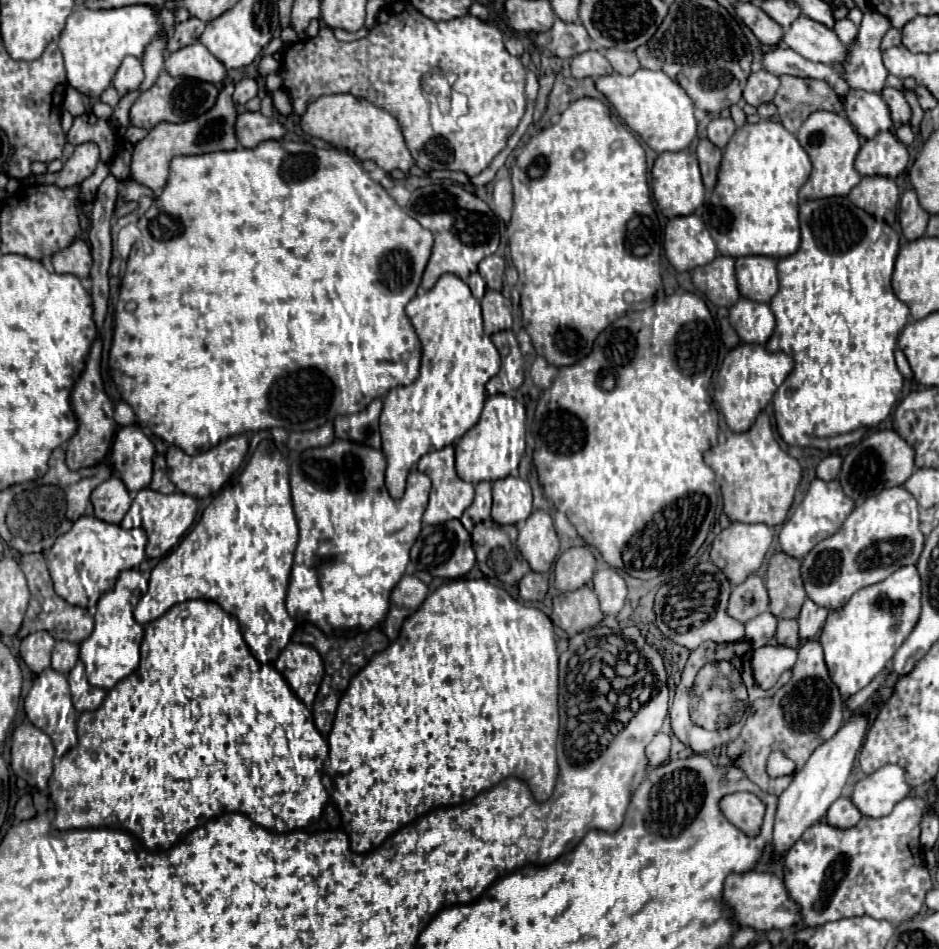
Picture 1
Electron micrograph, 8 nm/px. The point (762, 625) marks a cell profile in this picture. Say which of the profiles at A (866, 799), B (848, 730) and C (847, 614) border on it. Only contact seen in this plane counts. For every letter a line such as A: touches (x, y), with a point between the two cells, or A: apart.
A: apart
B: apart
C: apart

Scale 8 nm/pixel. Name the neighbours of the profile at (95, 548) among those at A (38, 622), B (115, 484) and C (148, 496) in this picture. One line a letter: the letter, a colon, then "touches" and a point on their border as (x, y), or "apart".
A: touches (56, 592)
B: touches (105, 520)
C: touches (138, 528)

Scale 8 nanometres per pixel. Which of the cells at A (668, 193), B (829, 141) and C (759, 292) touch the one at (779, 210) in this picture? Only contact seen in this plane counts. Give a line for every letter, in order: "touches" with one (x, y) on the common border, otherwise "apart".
A: touches (702, 204)
B: touches (811, 165)
C: touches (757, 254)

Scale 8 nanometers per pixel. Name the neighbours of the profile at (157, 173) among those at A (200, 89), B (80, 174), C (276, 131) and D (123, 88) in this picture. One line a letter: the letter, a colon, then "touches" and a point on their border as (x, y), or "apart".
A: touches (190, 118)
B: apart
C: touches (235, 128)
D: apart

